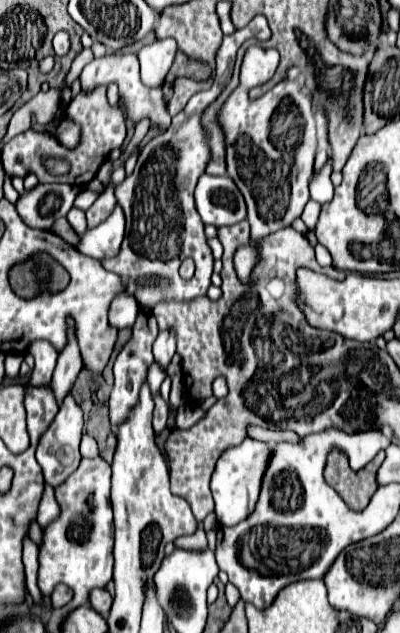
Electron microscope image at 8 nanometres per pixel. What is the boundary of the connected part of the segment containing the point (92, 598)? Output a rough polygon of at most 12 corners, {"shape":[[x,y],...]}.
{"shape":[[93,589],[89,605],[103,617],[109,615],[111,595],[107,589]]}

